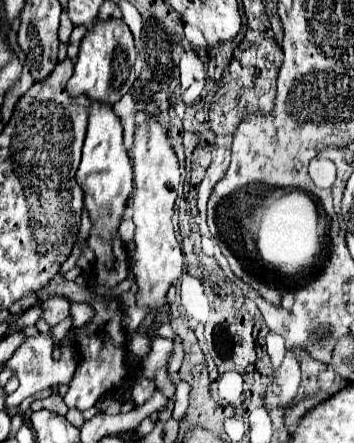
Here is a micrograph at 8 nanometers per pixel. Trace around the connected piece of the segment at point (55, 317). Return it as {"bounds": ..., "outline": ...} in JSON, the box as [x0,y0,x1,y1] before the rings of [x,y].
{"bounds":[42,296,70,326],"outline":[[[52,296],[46,302],[42,302],[42,318],[50,326],[56,326],[58,322],[62,322],[68,316],[68,310],[70,310],[70,302],[64,296]]]}

